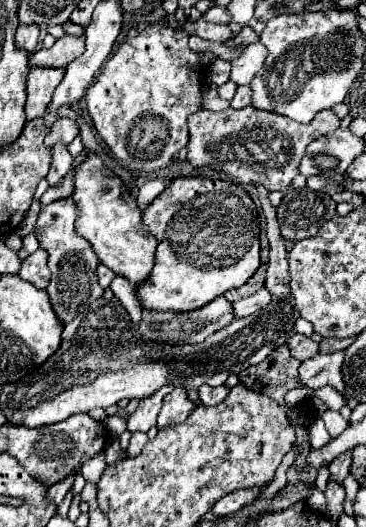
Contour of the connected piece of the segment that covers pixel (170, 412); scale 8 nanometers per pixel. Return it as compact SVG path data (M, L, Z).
M176 387L170 395L166 395L162 411L158 415L158 429L176 425L186 421L186 417L190 415L190 411L194 409L194 403L186 397L186 389L184 387Z

